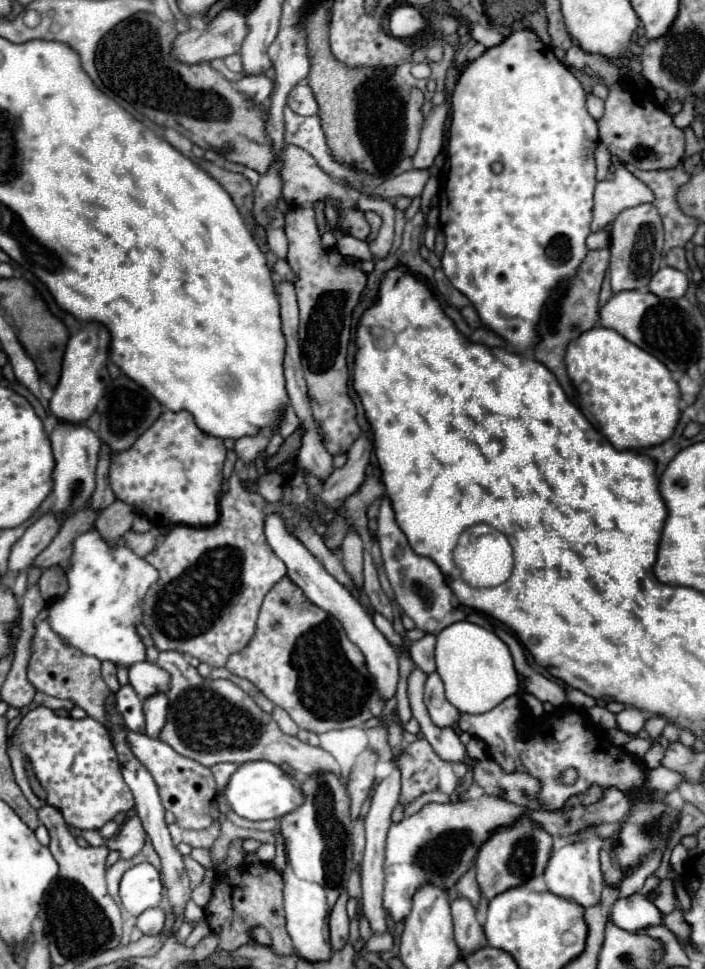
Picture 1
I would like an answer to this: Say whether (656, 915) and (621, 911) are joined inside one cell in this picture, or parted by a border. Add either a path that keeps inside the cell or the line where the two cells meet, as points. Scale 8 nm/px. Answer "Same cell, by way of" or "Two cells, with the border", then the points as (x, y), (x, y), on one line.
Same cell, by way of (638, 915)

